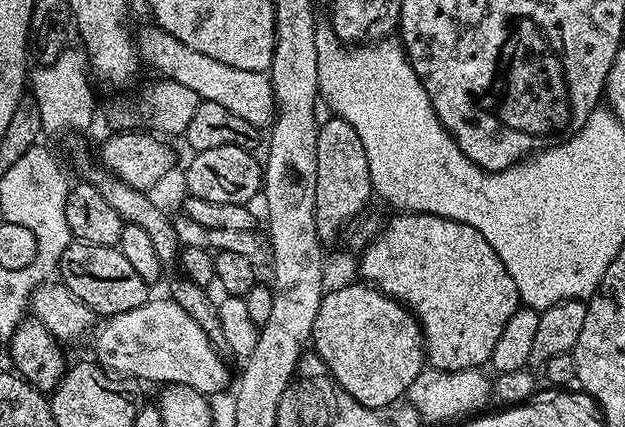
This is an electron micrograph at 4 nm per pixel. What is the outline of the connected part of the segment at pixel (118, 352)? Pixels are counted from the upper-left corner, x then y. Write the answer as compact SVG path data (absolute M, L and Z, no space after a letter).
M149 299L144 305L122 314L114 314L105 320L104 326L96 333L95 360L103 365L105 369L121 377L130 377L141 383L147 381L160 381L161 386L185 385L194 391L205 395L220 393L228 385L228 365L220 358L221 350L212 344L212 340L178 307L178 303L171 299L155 301Z

